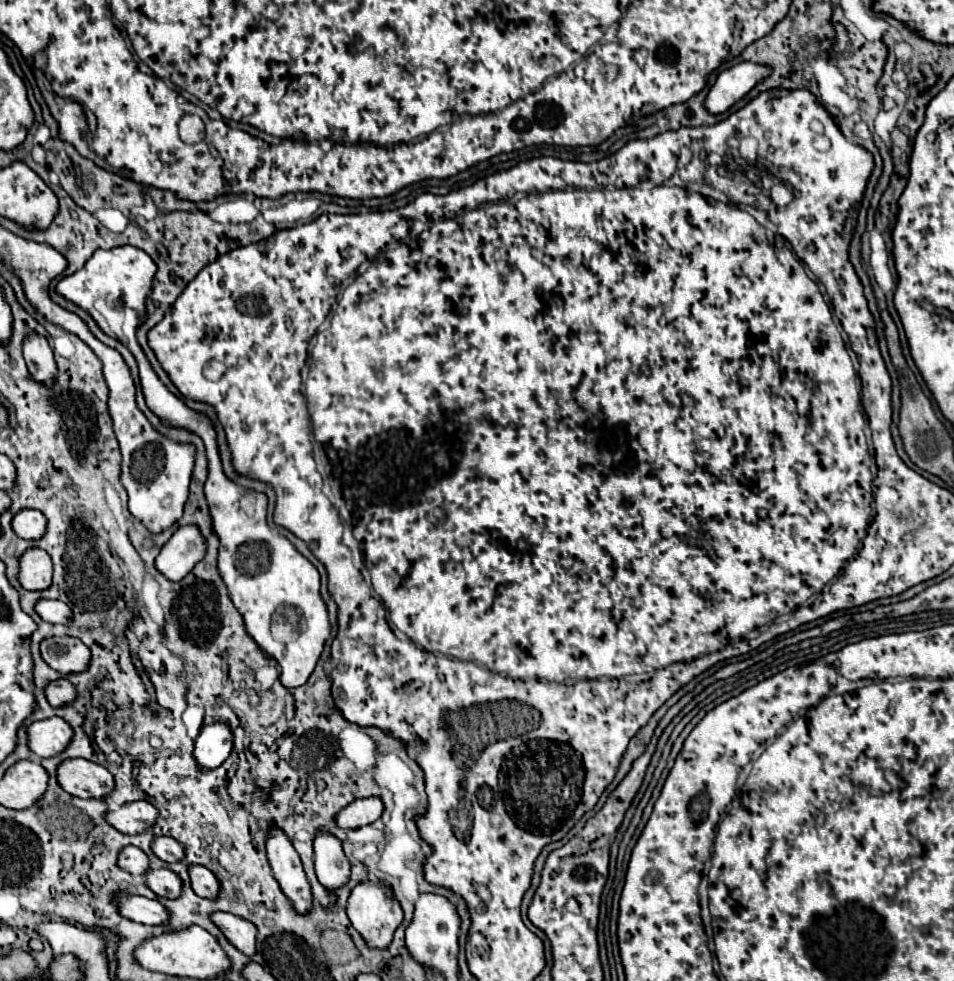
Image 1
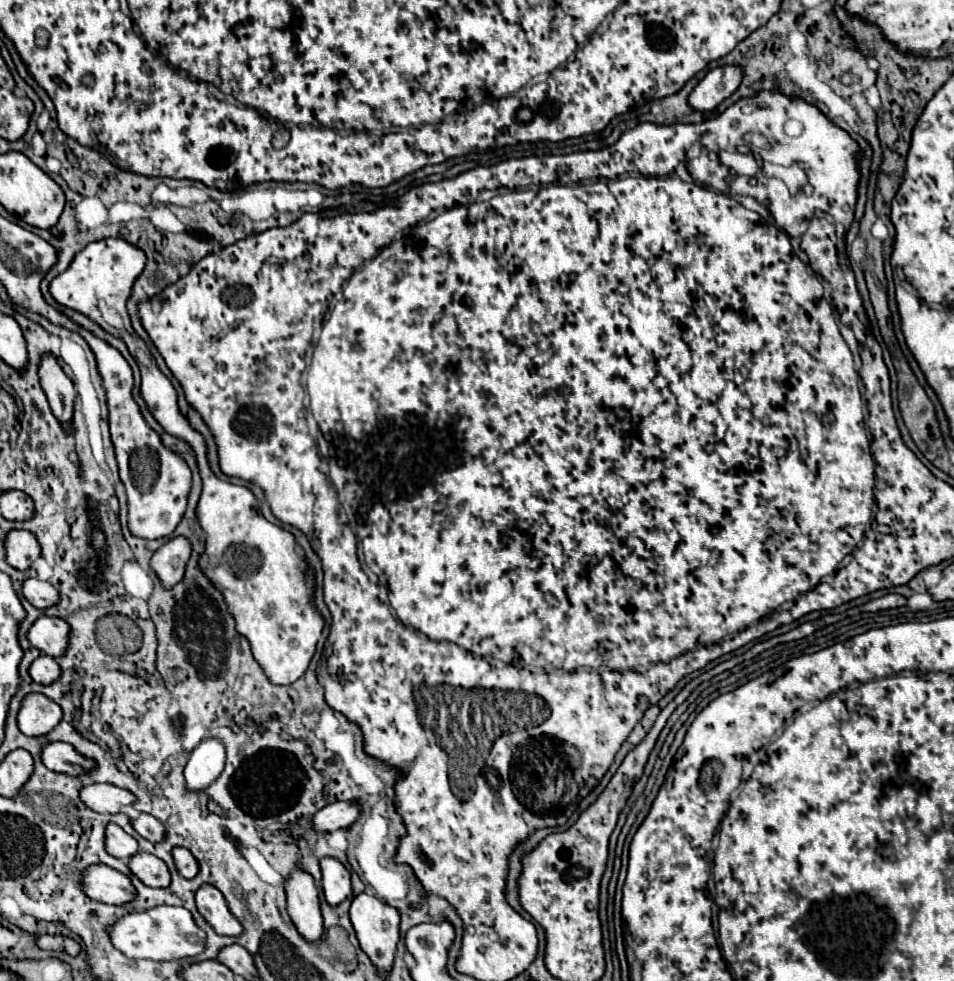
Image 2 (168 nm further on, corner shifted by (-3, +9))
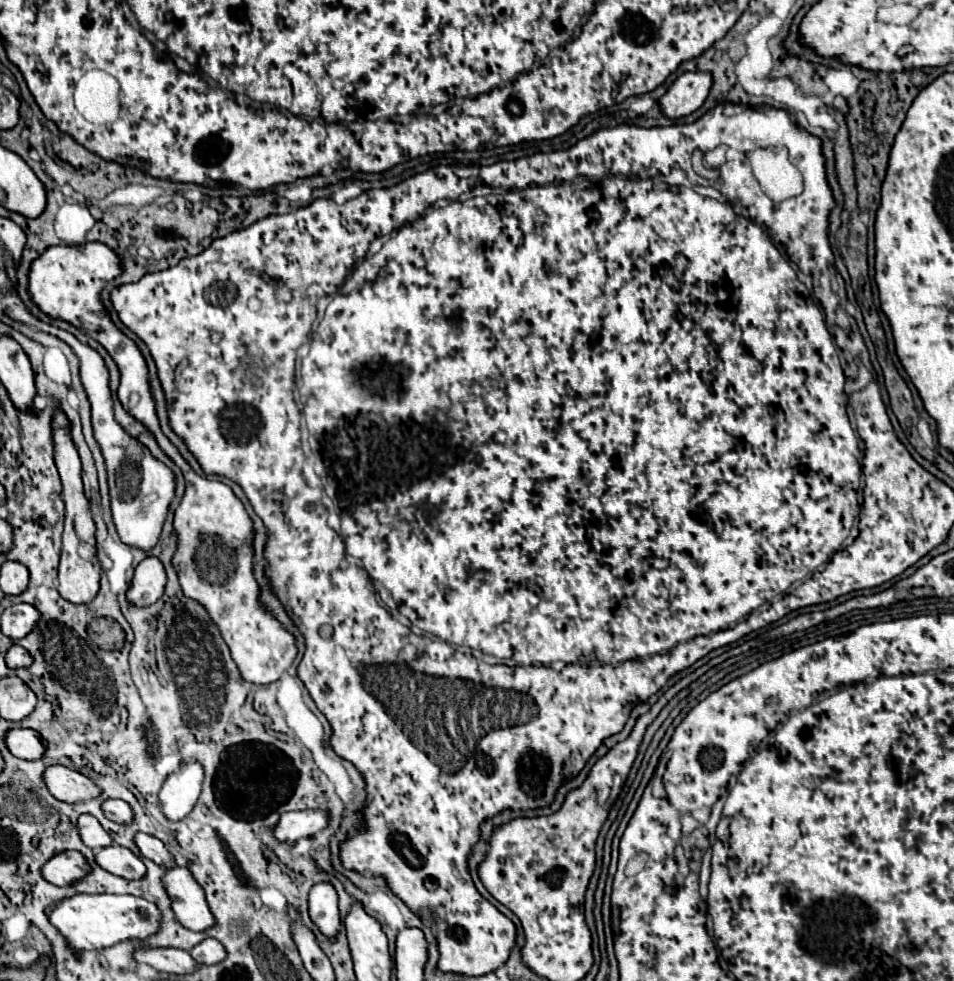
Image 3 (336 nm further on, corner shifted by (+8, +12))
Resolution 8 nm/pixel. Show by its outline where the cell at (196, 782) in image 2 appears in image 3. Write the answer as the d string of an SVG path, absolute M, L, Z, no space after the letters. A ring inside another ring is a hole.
M198 760L180 764L180 768L166 778L160 790L162 812L166 818L182 820L192 810L202 790L202 778L204 770Z

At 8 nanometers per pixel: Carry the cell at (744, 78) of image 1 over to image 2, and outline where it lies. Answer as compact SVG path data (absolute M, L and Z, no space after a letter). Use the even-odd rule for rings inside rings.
M733 65L711 69L689 93L689 105L695 111L713 111L723 99L727 99L741 83L741 73Z

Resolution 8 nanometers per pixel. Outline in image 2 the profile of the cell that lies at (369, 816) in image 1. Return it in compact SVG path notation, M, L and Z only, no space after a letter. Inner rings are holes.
M337 801L313 815L313 829L319 833L331 833L337 829L349 829L359 817L359 805L349 801Z

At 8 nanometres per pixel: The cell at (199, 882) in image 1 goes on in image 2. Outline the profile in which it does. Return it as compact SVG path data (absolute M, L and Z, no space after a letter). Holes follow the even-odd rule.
M173 847L171 855L173 855L175 867L177 867L177 871L179 871L181 877L191 879L191 877L197 875L197 861L195 861L195 857L189 853L189 849L185 849L185 847Z

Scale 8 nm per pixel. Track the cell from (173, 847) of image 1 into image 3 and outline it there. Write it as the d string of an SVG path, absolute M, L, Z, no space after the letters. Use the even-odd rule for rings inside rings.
M106 800L102 804L102 810L104 810L106 818L110 818L112 822L118 822L118 824L126 824L126 822L130 822L130 818L134 818L134 812L130 810L130 806L124 800Z

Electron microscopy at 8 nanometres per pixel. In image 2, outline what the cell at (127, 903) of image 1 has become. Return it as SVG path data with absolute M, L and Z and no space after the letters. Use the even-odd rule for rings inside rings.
M103 863L89 865L83 871L81 889L87 897L101 903L111 903L111 905L121 905L129 901L129 897L133 897L131 881L123 873Z

